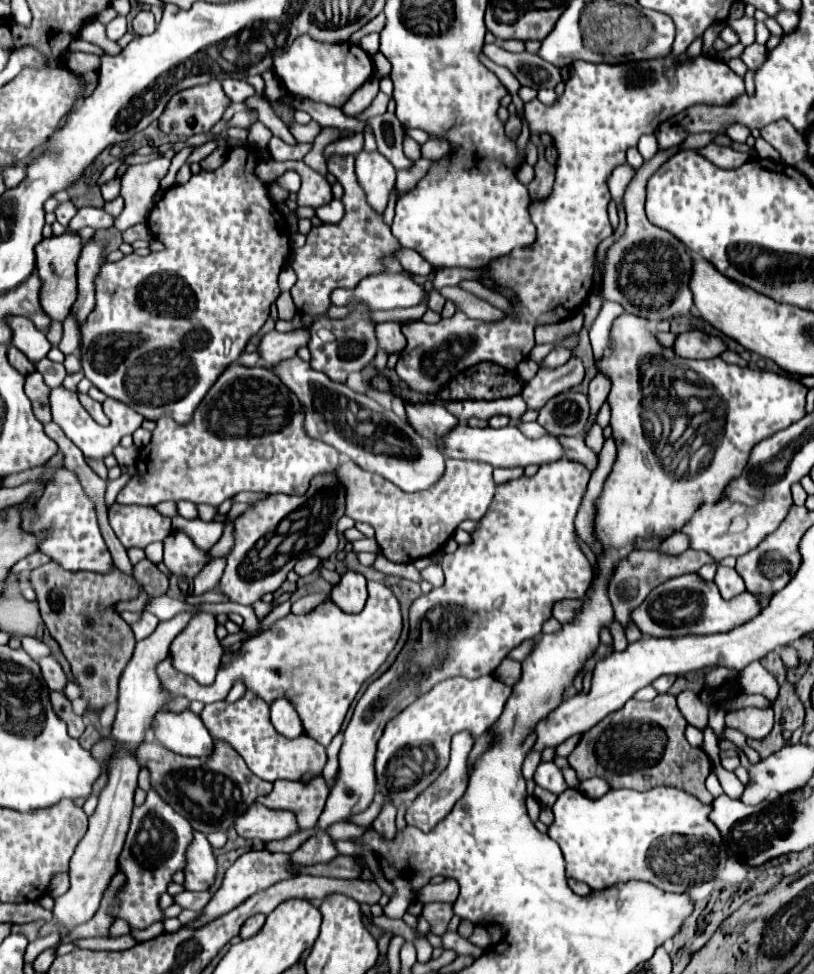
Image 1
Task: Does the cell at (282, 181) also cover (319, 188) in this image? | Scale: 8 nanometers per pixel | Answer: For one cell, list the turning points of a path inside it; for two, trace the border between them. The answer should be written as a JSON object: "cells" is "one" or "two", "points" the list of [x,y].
{"cells":"two","points":[[275,182],[276,178],[282,176],[284,172],[295,170],[301,178],[301,188],[297,194]]}

